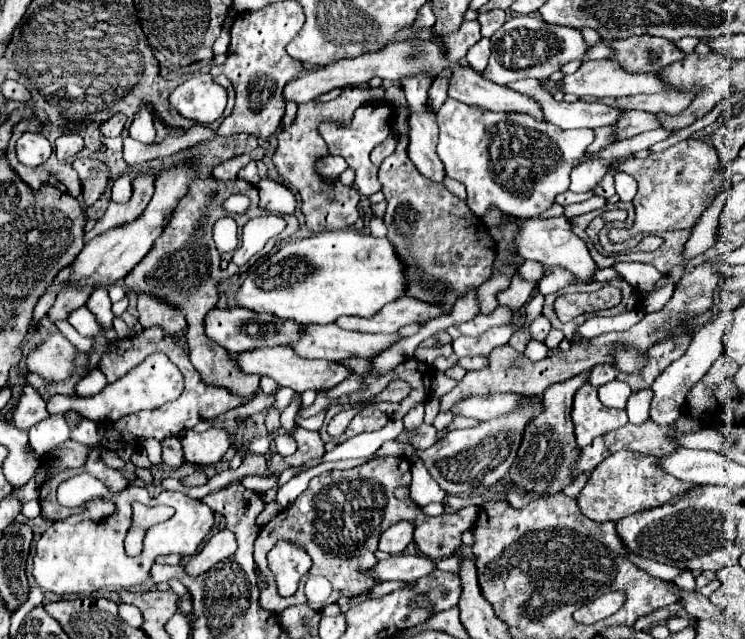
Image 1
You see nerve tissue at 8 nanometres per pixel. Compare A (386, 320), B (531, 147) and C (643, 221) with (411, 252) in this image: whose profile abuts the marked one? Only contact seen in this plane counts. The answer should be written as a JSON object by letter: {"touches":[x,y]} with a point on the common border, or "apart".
{"A":{"touches":[422,301]},"B":{"touches":[471,210]},"C":"apart"}

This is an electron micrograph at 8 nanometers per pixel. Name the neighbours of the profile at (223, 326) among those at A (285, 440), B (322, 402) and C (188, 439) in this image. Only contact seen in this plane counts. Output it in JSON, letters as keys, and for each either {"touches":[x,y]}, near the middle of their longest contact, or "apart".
{"A":"apart","B":"apart","C":"apart"}

